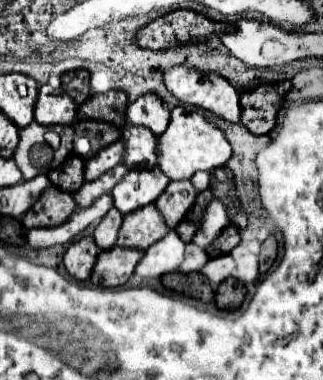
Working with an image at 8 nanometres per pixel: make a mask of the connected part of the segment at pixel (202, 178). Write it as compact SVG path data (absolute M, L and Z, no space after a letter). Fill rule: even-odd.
M198 171L190 180L195 189L198 192L202 192L204 189L208 189L208 185L210 185L210 173L206 173L206 171Z

